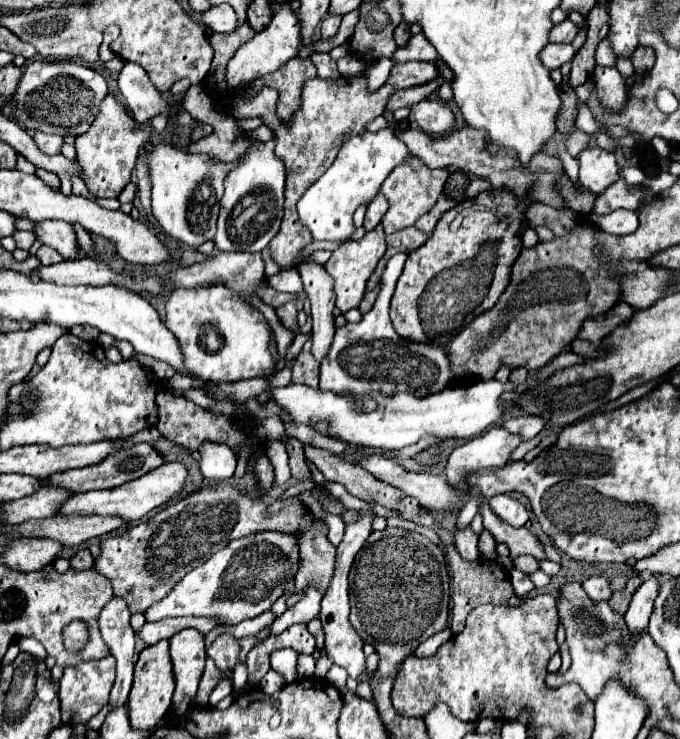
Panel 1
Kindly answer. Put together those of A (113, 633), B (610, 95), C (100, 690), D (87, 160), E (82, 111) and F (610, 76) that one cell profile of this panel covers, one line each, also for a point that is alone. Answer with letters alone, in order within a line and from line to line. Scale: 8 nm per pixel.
A
B F
C
D
E

